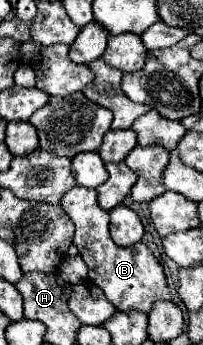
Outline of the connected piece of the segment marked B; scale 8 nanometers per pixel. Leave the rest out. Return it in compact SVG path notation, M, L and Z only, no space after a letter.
M76 185L60 201L62 209L70 215L72 223L76 225L74 245L78 247L80 257L88 267L88 279L104 291L108 301L114 303L118 311L134 309L134 311L150 313L156 301L170 299L164 269L144 243L136 243L132 247L118 247L112 241L108 231L108 225L110 225L108 211L104 211L98 205L96 197L98 197L96 189L86 189L82 185Z

